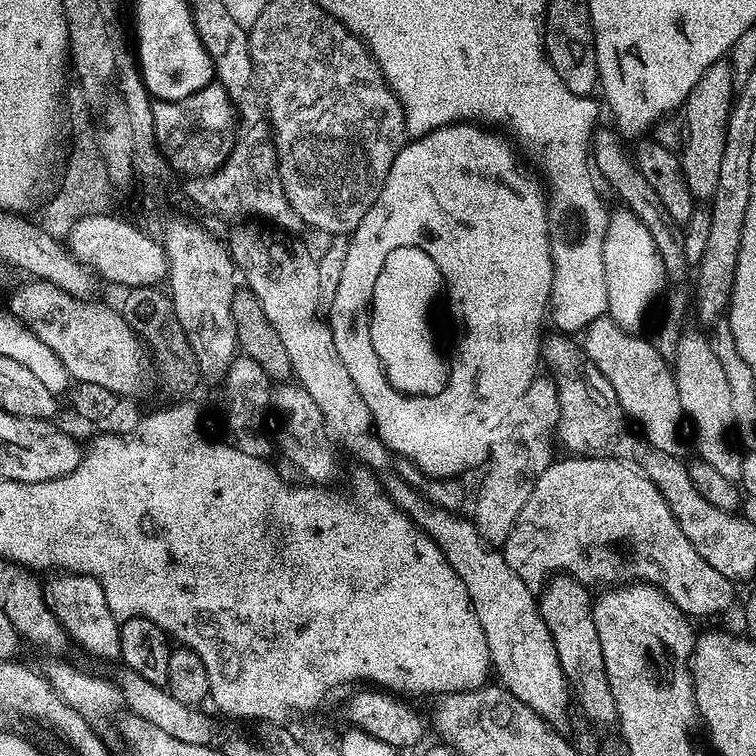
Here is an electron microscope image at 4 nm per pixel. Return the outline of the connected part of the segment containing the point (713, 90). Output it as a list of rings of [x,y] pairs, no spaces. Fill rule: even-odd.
[[[705,74],[698,78],[694,90],[690,90],[687,100],[682,105],[684,124],[688,127],[688,141],[680,156],[680,165],[684,167],[684,177],[688,189],[697,201],[711,201],[718,190],[718,170],[722,167],[722,150],[726,146],[726,126],[732,112],[734,85],[731,75],[712,76]]]

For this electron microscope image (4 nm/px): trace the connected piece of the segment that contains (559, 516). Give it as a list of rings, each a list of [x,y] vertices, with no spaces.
[[[589,456],[567,459],[557,459],[542,474],[542,478],[538,478],[526,506],[522,506],[522,510],[518,514],[506,542],[502,545],[502,551],[510,570],[514,570],[514,574],[518,574],[518,578],[522,578],[522,582],[526,582],[529,588],[533,590],[543,589],[546,581],[553,574],[574,574],[576,581],[589,590],[597,590],[596,588],[608,590],[613,586],[629,586],[637,582],[643,582],[659,588],[689,618],[712,616],[715,612],[724,612],[735,602],[737,585],[722,574],[718,574],[718,570],[714,570],[710,566],[710,562],[706,562],[706,558],[702,558],[702,554],[698,554],[698,550],[694,550],[694,546],[690,546],[690,538],[686,538],[686,534],[682,534],[674,514],[670,514],[670,506],[666,506],[662,494],[645,478],[639,468],[623,460],[603,460],[602,458],[590,458]]]

